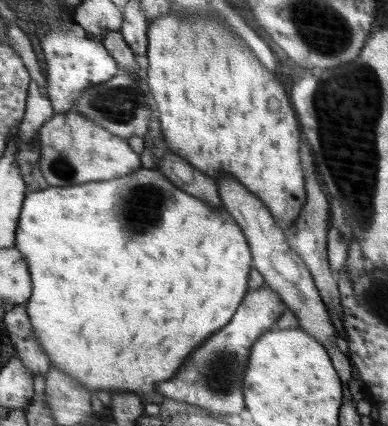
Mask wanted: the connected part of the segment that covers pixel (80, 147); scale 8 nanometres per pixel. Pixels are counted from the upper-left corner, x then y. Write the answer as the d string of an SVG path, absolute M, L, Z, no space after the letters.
M70 108L66 113L54 114L48 118L42 126L40 126L40 158L38 158L38 166L48 181L48 185L54 187L62 187L62 185L80 185L86 181L111 180L114 178L126 176L134 172L140 167L140 159L138 153L132 151L132 147L128 145L126 139L113 134L104 126L90 120L88 116L84 116L82 112L74 108Z

